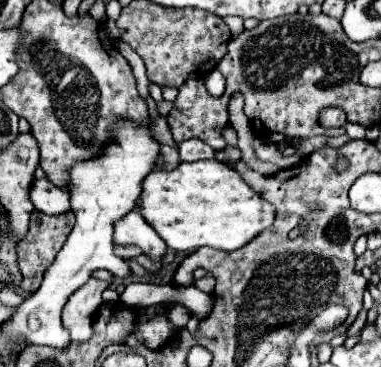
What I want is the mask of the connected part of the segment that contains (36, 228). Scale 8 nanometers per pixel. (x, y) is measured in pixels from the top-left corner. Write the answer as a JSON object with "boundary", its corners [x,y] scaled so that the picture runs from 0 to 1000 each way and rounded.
{"boundary":[[[186,572],[165,578],[165,583],[144,583],[144,589],[129,589],[129,583],[92,583],[87,589],[87,610],[76,610],[76,632],[50,659],[50,681],[45,681],[50,730],[55,730],[55,747],[60,747],[55,785],[71,801],[81,801],[81,796],[92,796],[102,785],[118,736],[134,725],[134,714],[144,708],[144,692],[171,665],[171,654],[176,654],[176,643],[181,643],[181,632],[186,632],[197,602],[197,583]]]}

